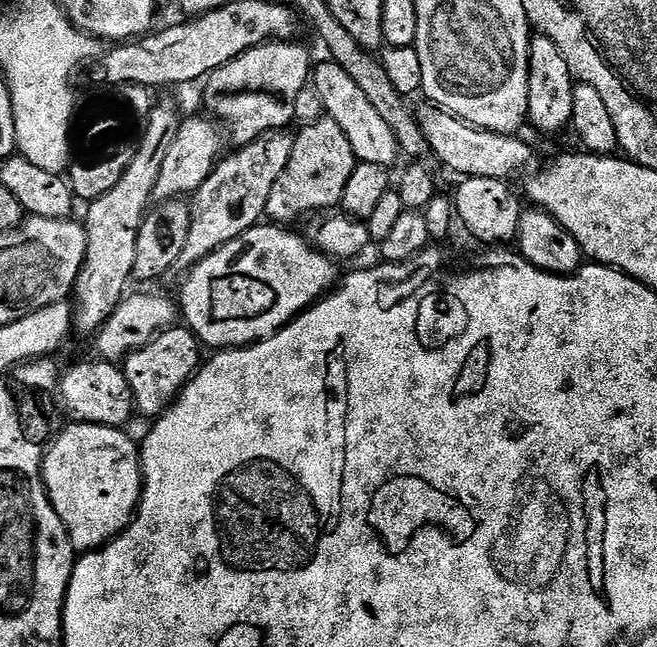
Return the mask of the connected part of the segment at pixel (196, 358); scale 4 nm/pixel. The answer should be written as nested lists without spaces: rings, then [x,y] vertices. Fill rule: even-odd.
[[[173,326],[165,328],[155,340],[139,348],[137,352],[128,353],[122,361],[122,367],[132,391],[135,411],[149,418],[161,416],[188,385],[188,381],[196,375],[196,369],[202,363],[200,351],[202,345],[191,328]]]

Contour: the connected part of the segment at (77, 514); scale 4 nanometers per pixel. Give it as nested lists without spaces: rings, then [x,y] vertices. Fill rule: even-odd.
[[[72,422],[69,425],[47,445],[44,485],[72,539],[73,548],[83,554],[109,544],[136,515],[142,487],[140,450],[137,441],[127,436],[127,431],[108,428],[105,424]]]

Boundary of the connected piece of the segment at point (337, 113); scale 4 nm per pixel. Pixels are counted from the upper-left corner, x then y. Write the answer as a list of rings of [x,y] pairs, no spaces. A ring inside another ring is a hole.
[[[331,62],[315,65],[310,76],[310,84],[313,89],[316,87],[317,98],[324,103],[324,108],[328,111],[325,112],[327,119],[338,122],[346,138],[350,138],[350,146],[354,150],[357,161],[392,166],[396,155],[401,155],[401,146],[394,138],[394,130],[386,126],[382,114],[378,114],[378,110],[370,106],[366,94],[362,94],[362,86],[358,86],[358,82],[354,82],[354,78],[350,78],[350,74],[342,70],[342,66]]]

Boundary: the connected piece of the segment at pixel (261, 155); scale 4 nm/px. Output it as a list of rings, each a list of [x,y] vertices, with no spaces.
[[[288,130],[266,132],[254,142],[232,150],[236,152],[230,153],[228,157],[225,155],[217,163],[206,182],[202,182],[202,186],[191,197],[190,234],[174,265],[177,273],[187,273],[188,269],[202,262],[202,258],[216,252],[223,244],[238,238],[246,230],[257,227],[265,219],[270,190],[274,182],[278,182],[278,174],[286,170],[286,162],[290,162],[293,139],[293,133]]]

